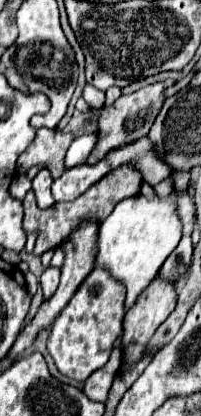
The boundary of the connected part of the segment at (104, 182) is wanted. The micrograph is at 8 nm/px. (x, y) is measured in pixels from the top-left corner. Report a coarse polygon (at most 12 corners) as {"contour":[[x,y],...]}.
{"contour":[[123,165],[71,203],[39,209],[23,199],[23,229],[37,233],[35,255],[59,247],[85,219],[101,223],[143,175]]}

